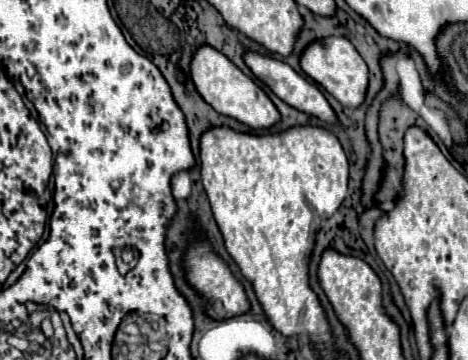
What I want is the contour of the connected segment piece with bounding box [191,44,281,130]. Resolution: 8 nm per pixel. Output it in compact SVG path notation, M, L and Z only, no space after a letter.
M199 46L191 58L191 80L201 94L201 98L211 104L219 114L237 118L239 122L259 130L273 126L281 116L269 96L249 78L245 76L223 52L215 50L213 46Z

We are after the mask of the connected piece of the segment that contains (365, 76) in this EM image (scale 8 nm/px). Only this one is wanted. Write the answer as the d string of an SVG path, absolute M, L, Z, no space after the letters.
M329 36L329 38L321 38L317 42L309 42L305 46L305 50L301 52L299 58L301 70L313 78L319 86L323 86L333 98L337 98L343 106L347 108L357 108L367 92L367 82L369 82L369 72L367 72L367 64L363 62L363 58L359 56L359 52L355 50L355 46L339 36Z

